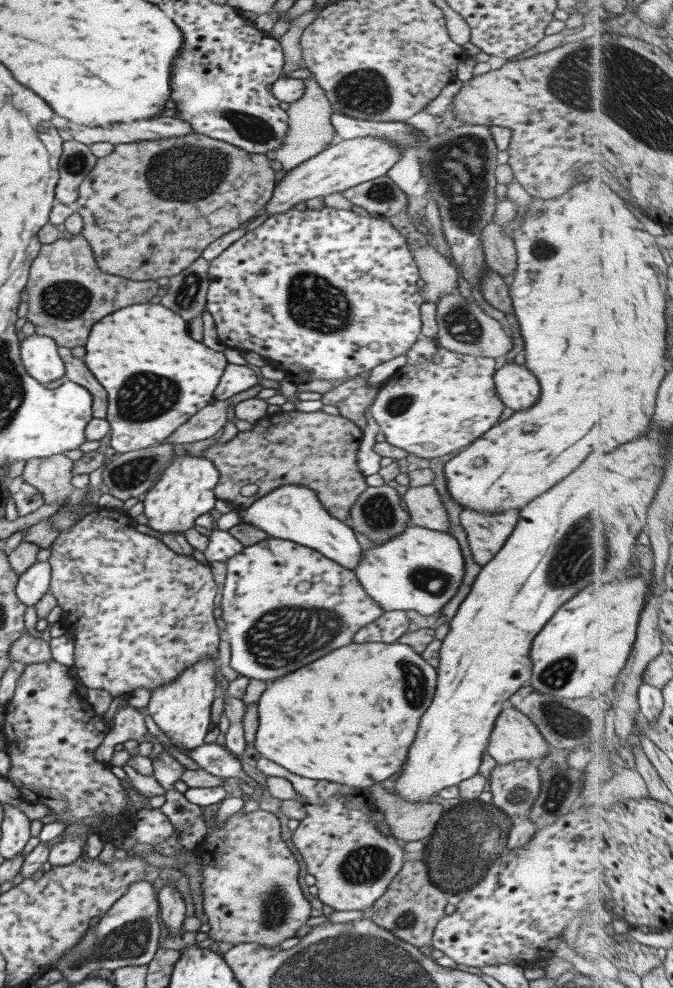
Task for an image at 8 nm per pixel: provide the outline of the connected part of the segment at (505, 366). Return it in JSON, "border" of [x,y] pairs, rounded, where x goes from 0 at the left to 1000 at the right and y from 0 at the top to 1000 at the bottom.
{"border":[[[762,364],[759,367],[741,365],[738,370],[741,373],[731,382],[747,411],[762,416],[792,411],[801,403],[801,391],[789,377],[779,369],[765,369]]]}

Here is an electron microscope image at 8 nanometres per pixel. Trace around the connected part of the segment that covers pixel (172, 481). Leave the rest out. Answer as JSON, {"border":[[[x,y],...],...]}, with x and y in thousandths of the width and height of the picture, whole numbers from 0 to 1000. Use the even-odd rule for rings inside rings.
{"border":[[[264,457],[217,497],[210,508],[215,531],[239,540],[266,538],[273,541],[281,534],[288,534],[288,526],[294,522],[318,514],[321,505],[315,497],[324,486],[324,476],[311,465]]]}

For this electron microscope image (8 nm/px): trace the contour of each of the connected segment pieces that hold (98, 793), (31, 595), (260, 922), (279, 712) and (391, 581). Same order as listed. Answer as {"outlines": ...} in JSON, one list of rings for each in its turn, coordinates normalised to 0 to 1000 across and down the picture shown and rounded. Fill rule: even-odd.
{"outlines":[[[[80,668],[40,672],[25,687],[19,704],[6,714],[1,741],[6,743],[4,759],[13,767],[13,779],[6,784],[7,789],[13,789],[25,798],[33,811],[64,815],[71,824],[85,826],[83,831],[97,836],[88,851],[82,852],[71,862],[68,871],[77,877],[97,877],[111,872],[125,864],[120,858],[132,844],[153,843],[153,846],[159,845],[162,848],[160,841],[169,839],[171,833],[180,832],[181,842],[190,835],[180,824],[187,812],[183,793],[168,785],[160,772],[146,770],[141,765],[143,757],[152,752],[152,747],[160,740],[153,726],[147,725],[125,707],[117,707],[117,704],[111,703],[111,688],[103,682],[103,674]],[[149,822],[155,822],[158,827],[146,836],[126,838],[120,833],[125,828]]],[[[52,569],[27,583],[21,600],[37,613],[51,612],[73,599],[74,573],[71,569]]],[[[355,819],[337,826],[327,837],[319,837],[319,824],[306,832],[305,844],[287,858],[299,870],[296,901],[311,935],[306,949],[319,954],[374,953],[413,959],[421,951],[438,948],[438,943],[456,933],[462,916],[441,893],[443,871],[415,842],[412,827],[386,819],[370,823]]],[[[539,650],[507,654],[468,670],[459,670],[459,674],[450,674],[438,680],[416,684],[409,688],[397,690],[397,695],[385,703],[380,712],[383,725],[383,734],[380,737],[377,757],[391,767],[398,767],[409,774],[426,779],[429,782],[441,785],[477,789],[486,791],[499,791],[513,796],[526,796],[526,798],[547,798],[559,791],[566,791],[578,787],[582,783],[593,781],[596,774],[602,771],[608,754],[612,753],[617,740],[626,723],[632,721],[633,715],[637,715],[645,703],[645,694],[648,691],[646,677],[630,669],[609,654],[584,650],[572,652],[569,650]]],[[[605,529],[596,541],[536,558],[526,579],[542,601],[569,617],[615,617],[626,623],[640,623],[673,605],[688,590],[688,565],[682,556],[669,540]]]]}

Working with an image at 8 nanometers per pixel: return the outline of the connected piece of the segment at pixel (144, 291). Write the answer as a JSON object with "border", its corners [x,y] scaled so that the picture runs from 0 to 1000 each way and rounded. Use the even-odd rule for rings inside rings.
{"border":[[[117,237],[107,241],[86,241],[59,249],[43,271],[40,283],[39,324],[51,330],[51,338],[74,340],[86,350],[111,352],[126,348],[135,330],[153,320],[192,310],[198,306],[221,306],[233,298],[227,283],[192,283],[155,276],[144,271],[131,245]],[[144,308],[144,310],[141,310]]]}

